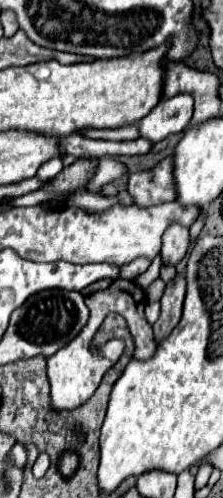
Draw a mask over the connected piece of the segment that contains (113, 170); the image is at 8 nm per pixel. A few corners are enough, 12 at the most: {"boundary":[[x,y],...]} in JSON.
{"boundary":[[101,157],[89,191],[103,195],[103,187],[127,175],[127,165]]}

